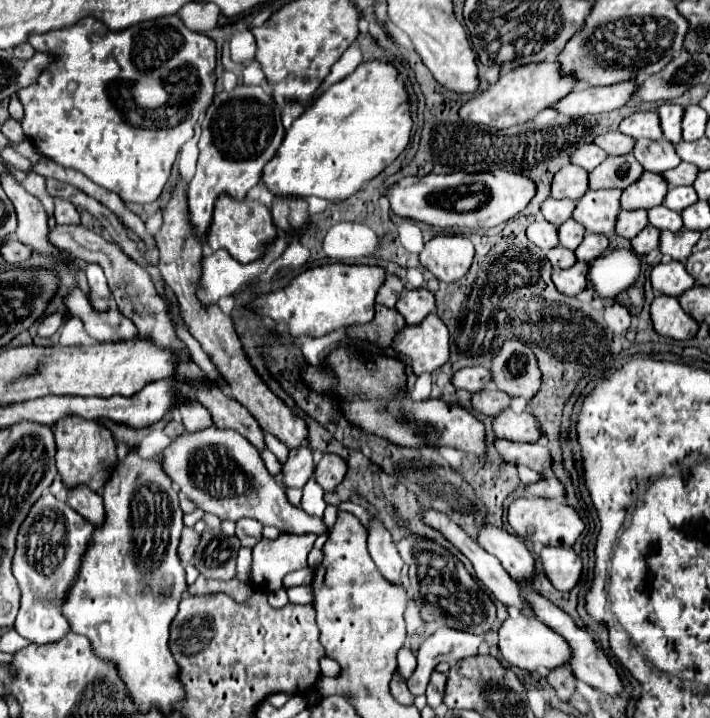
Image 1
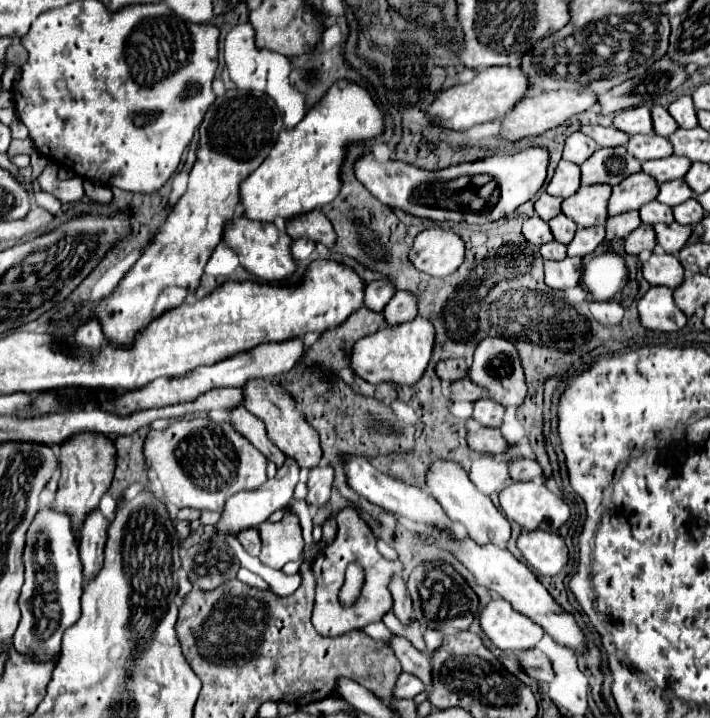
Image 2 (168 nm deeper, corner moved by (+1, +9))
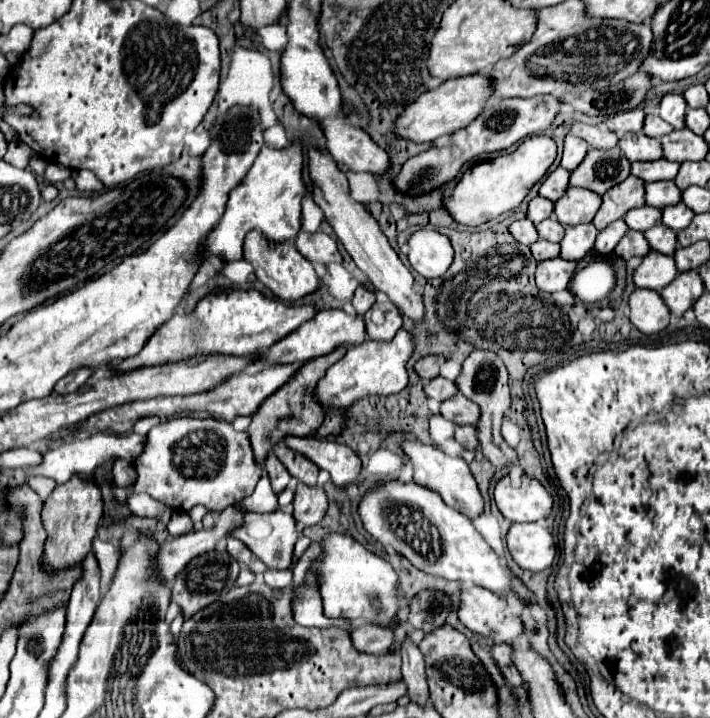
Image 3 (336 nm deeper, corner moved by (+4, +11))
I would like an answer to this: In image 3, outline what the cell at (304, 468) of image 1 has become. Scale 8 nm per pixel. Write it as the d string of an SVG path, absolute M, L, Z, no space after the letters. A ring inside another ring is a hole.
M238 504L226 506L218 514L218 520L214 522L214 526L210 530L192 530L188 534L176 536L174 540L166 542L156 554L160 578L170 580L192 558L214 550L222 540L226 540L230 536L230 528L234 528L234 524L242 524L242 516L246 516L246 510L240 508Z

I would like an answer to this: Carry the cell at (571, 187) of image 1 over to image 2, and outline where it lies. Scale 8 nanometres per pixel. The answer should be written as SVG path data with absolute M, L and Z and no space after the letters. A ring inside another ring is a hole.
M561 160L549 186L547 186L547 194L551 196L559 196L559 198L569 198L577 192L581 182L581 170L577 164L573 162L565 162Z

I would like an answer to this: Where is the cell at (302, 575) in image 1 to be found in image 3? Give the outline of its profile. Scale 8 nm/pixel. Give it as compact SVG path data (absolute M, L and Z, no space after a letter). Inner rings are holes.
M266 570L264 582L272 588L286 588L292 584L292 572L290 570Z

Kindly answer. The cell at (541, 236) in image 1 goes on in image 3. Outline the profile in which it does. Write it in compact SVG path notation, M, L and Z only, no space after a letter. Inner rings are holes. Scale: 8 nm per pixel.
M528 218L514 220L508 230L510 230L510 234L512 234L520 244L530 246L530 244L534 244L534 242L538 240L538 230L536 230L534 222L530 222Z

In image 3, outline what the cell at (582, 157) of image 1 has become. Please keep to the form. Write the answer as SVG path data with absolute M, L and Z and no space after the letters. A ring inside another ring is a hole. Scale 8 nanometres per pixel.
M568 134L566 140L564 140L564 154L562 154L562 162L560 164L566 170L574 170L584 160L586 152L588 152L588 144L582 138Z

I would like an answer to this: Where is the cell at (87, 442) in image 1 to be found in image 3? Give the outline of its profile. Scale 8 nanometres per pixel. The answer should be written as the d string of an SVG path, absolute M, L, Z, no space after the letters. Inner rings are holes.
M74 474L68 482L56 486L42 508L42 522L48 532L42 560L52 568L68 568L80 564L84 556L92 550L92 540L96 536L102 512L102 492L94 480L84 480L78 474Z

